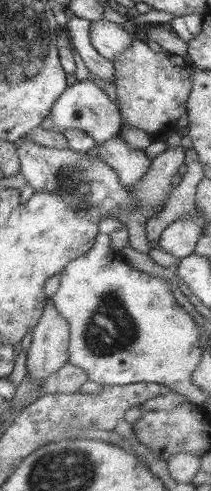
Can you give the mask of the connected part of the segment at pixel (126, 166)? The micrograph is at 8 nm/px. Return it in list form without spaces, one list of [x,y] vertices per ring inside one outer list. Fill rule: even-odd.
[[[120,135],[96,147],[97,158],[117,174],[121,185],[132,187],[136,181],[140,181],[151,163],[151,159],[144,156],[143,150],[130,148]]]

